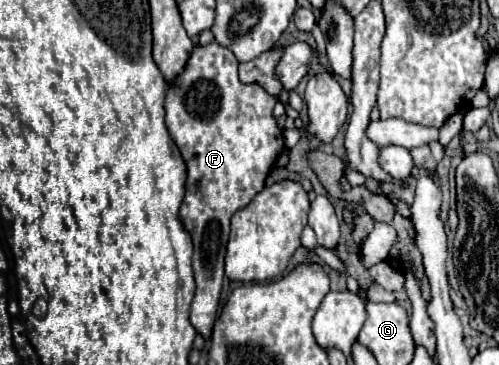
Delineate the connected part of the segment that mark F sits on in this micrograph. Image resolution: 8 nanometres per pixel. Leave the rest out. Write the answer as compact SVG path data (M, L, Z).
M212 41L208 47L194 47L186 69L174 79L174 83L168 87L166 93L166 127L170 131L172 141L180 149L184 161L186 161L186 195L180 205L180 221L184 229L190 233L194 243L194 257L192 257L192 269L194 269L194 281L196 281L196 293L190 307L190 323L204 339L210 339L222 281L224 281L224 255L226 255L226 243L230 233L230 217L244 209L252 197L262 191L264 181L274 167L276 157L284 149L284 137L282 129L278 129L276 119L272 115L276 99L268 95L260 85L244 85L238 81L238 61L226 47L220 47L216 41Z

